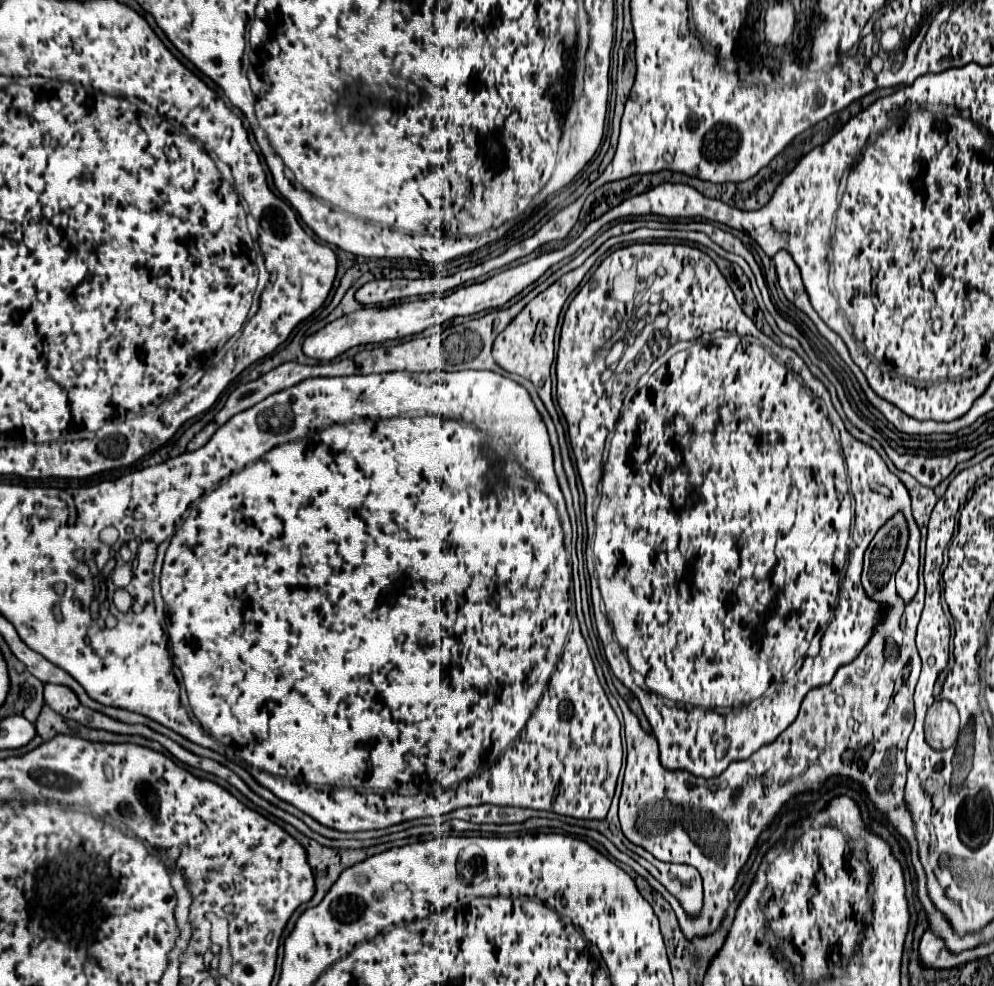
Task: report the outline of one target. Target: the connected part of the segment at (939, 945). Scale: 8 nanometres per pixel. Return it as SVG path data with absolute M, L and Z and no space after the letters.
M927 929L923 933L923 939L919 943L919 957L923 965L927 967L937 967L937 969L951 969L957 965L963 965L965 961L973 961L973 949L961 951L961 953L951 953L945 945L945 939L939 937L933 929Z

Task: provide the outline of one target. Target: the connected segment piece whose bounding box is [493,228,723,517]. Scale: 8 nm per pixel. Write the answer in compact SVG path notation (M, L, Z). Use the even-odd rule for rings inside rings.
M640 228L635 229L635 231L631 231L627 234L622 234L616 237L611 237L609 241L605 241L581 267L577 267L577 269L573 269L573 271L569 271L569 273L565 273L561 279L557 279L551 287L547 287L545 291L541 291L535 299L531 299L521 311L519 311L519 315L497 335L497 339L495 339L495 345L493 345L493 357L495 357L495 363L501 367L501 369L505 369L507 373L517 373L517 375L521 375L521 377L525 377L525 379L529 379L533 385L535 385L535 389L537 389L537 393L539 393L539 397L541 397L541 401L545 403L545 407L547 407L547 411L549 411L549 415L551 415L551 419L553 420L556 431L558 434L559 445L561 449L561 456L563 461L563 467L568 479L569 487L573 497L573 505L575 509L575 513L578 517L581 517L582 511L580 507L579 501L579 493L577 490L577 474L575 476L575 469L572 464L569 455L569 448L566 441L566 435L564 428L560 422L559 415L557 411L555 411L555 405L553 405L553 401L551 401L551 375L549 375L549 369L551 369L551 363L553 363L553 337L555 337L555 327L557 327L557 319L559 319L559 313L561 313L561 309L563 309L563 303L567 301L567 297L571 295L571 291L583 281L586 273L591 269L591 265L597 261L597 257L601 257L609 247L613 247L616 245L620 245L628 242L637 242L643 240L665 240L667 237L673 237L673 239L681 239L681 241L695 241L695 243L701 243L701 245L705 245L705 247L709 247L709 249L713 249L717 255L721 255L723 257L723 249L719 247L719 245L715 245L705 233L693 233L693 231L667 231L667 229L649 229L649 228Z

